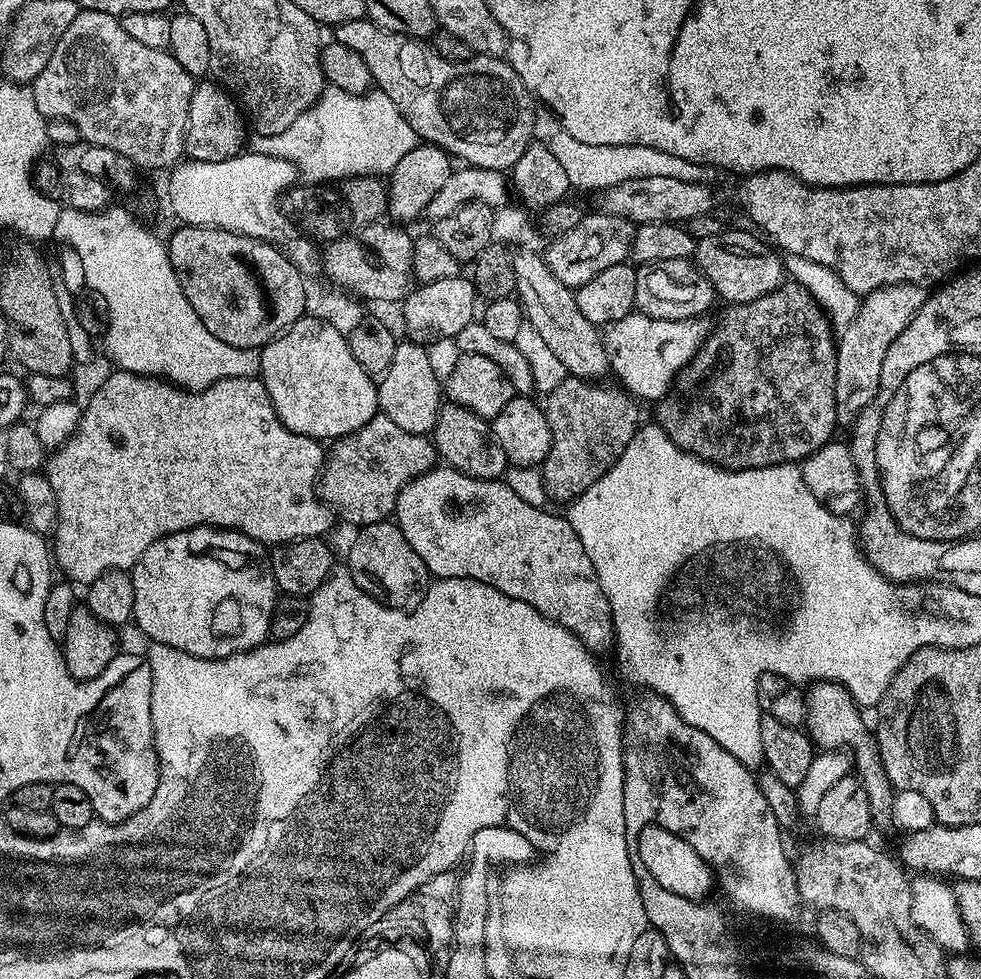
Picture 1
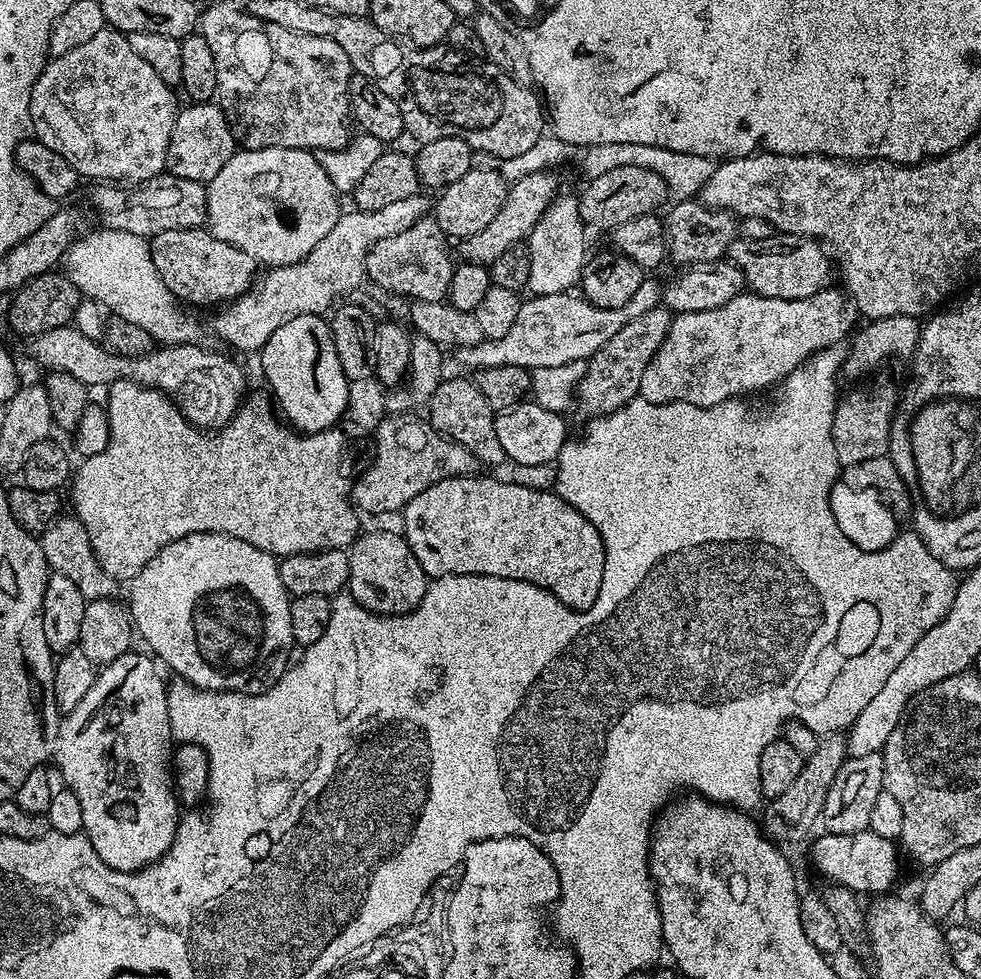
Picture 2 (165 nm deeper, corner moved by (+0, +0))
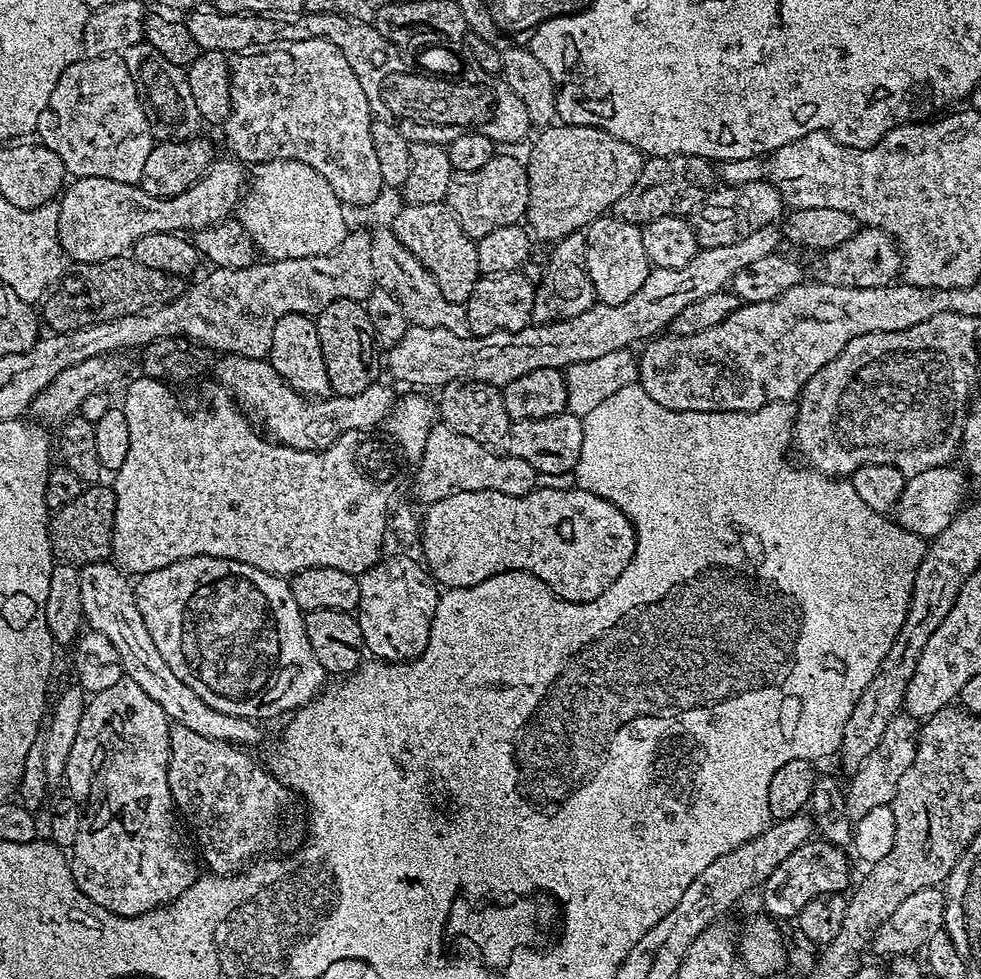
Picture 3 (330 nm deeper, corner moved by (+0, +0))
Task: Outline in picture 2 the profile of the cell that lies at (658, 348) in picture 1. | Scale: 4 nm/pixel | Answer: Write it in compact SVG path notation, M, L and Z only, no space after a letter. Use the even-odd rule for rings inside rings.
M825 290L801 300L741 294L726 302L726 306L718 306L718 310L679 313L672 321L666 342L662 342L658 354L654 354L650 366L646 366L646 374L642 374L640 396L655 404L693 404L699 408L715 408L730 399L747 397L747 392L756 392L771 384L779 385L815 352L841 343L845 339L843 336L847 337L857 327L856 305L843 291L832 291Z

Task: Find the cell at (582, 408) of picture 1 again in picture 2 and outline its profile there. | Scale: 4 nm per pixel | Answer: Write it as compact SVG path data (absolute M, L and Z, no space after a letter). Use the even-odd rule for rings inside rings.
M659 306L648 310L641 317L626 323L618 334L606 342L606 346L602 346L602 350L592 355L591 360L587 361L588 370L576 391L576 404L582 415L587 418L608 416L640 396L642 374L646 374L646 366L650 366L662 342L666 342L673 319L671 308Z

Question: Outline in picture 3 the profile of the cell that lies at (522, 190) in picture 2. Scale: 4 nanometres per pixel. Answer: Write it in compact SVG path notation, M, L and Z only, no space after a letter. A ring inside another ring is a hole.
M563 122L553 123L539 133L536 141L531 141L526 161L528 169L528 210L526 224L531 235L537 241L555 242L573 236L575 232L584 232L599 216L605 215L634 186L638 174L642 174L642 166L646 159L630 142L622 142L622 138L614 138L614 134L606 134L606 130L598 130L594 126L578 126Z

